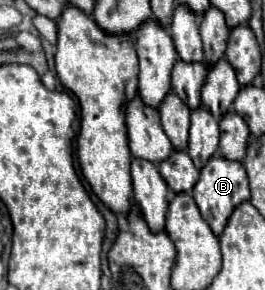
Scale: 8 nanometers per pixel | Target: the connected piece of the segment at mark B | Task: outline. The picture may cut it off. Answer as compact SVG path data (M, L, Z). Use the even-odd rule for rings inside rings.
M211 156L199 172L199 180L193 186L193 198L195 198L195 204L201 210L203 218L211 226L211 230L219 236L221 230L225 228L225 222L231 216L233 208L239 206L241 202L249 200L249 182L247 182L243 164L237 160L227 160L223 156Z

